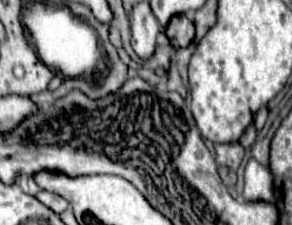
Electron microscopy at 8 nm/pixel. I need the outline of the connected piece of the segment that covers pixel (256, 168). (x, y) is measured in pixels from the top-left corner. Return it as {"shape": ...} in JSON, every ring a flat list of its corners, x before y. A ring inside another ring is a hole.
{"shape":[[250,159,248,165,246,165,246,185,244,185,244,201,266,201,266,203,272,203,276,205,276,199,274,199,274,175,270,171,270,167,266,165,260,165,258,161]]}

